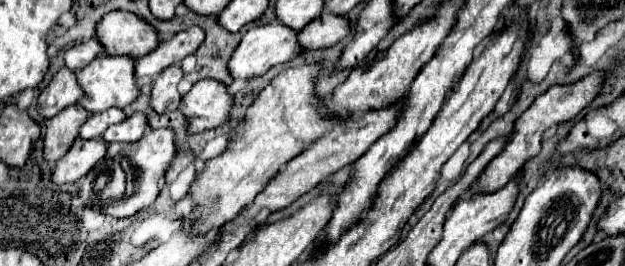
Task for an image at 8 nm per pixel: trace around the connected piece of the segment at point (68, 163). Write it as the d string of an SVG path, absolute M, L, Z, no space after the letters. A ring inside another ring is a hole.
M78 138L72 144L72 148L66 152L66 156L62 156L54 164L52 180L56 184L80 180L84 174L88 174L98 164L98 160L106 156L106 150L108 150L108 144L102 142L100 138L94 138L94 140Z

